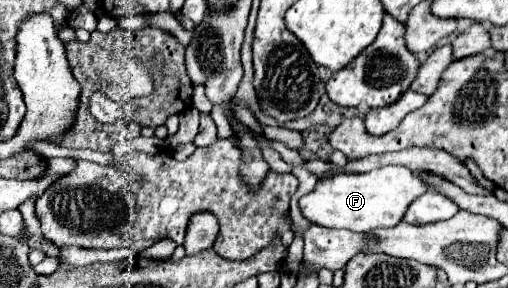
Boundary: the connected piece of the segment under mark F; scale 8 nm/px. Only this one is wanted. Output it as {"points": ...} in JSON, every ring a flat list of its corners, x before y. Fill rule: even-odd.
{"points":[[384,166,366,174,336,174,322,180,310,194,300,198,298,206,302,216,316,226,368,232,374,228,396,226,402,220,408,204,412,204,412,200,424,192,426,184,420,180,420,176,408,172,408,168]]}

